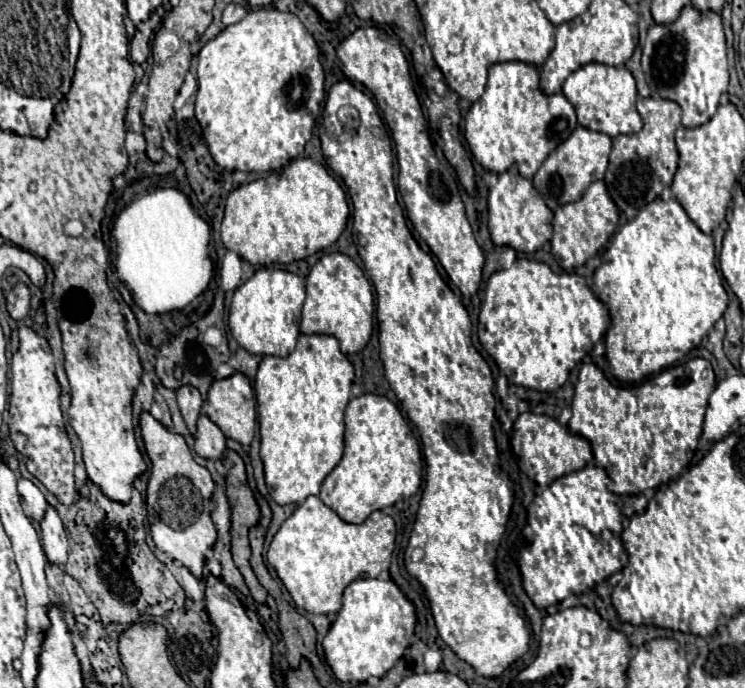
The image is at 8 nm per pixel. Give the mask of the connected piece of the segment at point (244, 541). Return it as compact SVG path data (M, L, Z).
M227 450L225 454L225 460L223 460L225 468L229 468L229 476L227 476L227 496L231 500L231 506L233 506L233 516L231 516L231 552L233 552L233 560L235 560L235 566L239 568L239 572L243 574L245 578L245 584L249 586L251 590L251 596L255 598L255 602L259 604L267 604L267 590L259 584L253 568L251 568L251 546L249 546L249 530L253 526L257 526L257 522L261 520L261 512L259 512L259 506L255 502L255 496L247 484L247 472L245 472L245 464L241 460L241 456L233 450Z

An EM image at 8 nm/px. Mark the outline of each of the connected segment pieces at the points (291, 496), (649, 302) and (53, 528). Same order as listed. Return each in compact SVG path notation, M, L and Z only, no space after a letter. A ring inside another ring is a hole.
M301 334L299 336L299 342L297 342L297 348L289 356L285 356L285 358L279 358L279 356L263 356L263 360L259 362L259 370L257 370L257 376L255 376L255 396L257 396L259 432L261 432L261 460L263 460L263 466L265 466L265 482L267 482L267 488L269 488L269 492L271 492L271 496L273 496L273 500L277 504L299 504L299 502L303 502L311 494L317 496L319 494L319 488L321 488L321 482L325 480L325 476L339 464L339 460L343 456L343 448L345 448L345 420L343 420L343 416L345 416L345 406L349 402L353 378L355 378L353 364L339 350L337 338L327 336L327 334L313 334L313 336Z
M657 198L615 232L601 256L601 266L595 270L593 292L607 304L611 314L611 328L605 334L607 360L613 376L627 384L637 384L645 376L683 360L701 344L729 304L723 278L715 266L713 238L695 226L675 198Z
M49 506L45 518L39 524L41 528L41 544L51 564L65 564L67 562L67 534L65 528L57 516L57 512Z

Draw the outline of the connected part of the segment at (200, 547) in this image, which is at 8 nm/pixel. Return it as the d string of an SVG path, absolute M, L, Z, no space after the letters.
M147 412L141 414L141 434L147 456L153 464L147 488L147 512L153 542L159 550L181 562L197 580L201 580L205 556L217 542L217 528L211 520L211 496L215 492L211 474L193 460L181 434L169 432Z

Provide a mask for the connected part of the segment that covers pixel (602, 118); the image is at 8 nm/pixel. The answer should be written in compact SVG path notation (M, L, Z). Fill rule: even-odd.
M589 62L577 68L565 80L563 94L573 104L579 124L589 130L597 130L615 138L619 134L639 132L643 126L643 120L635 108L637 102L635 78L625 66L607 66L599 62Z

